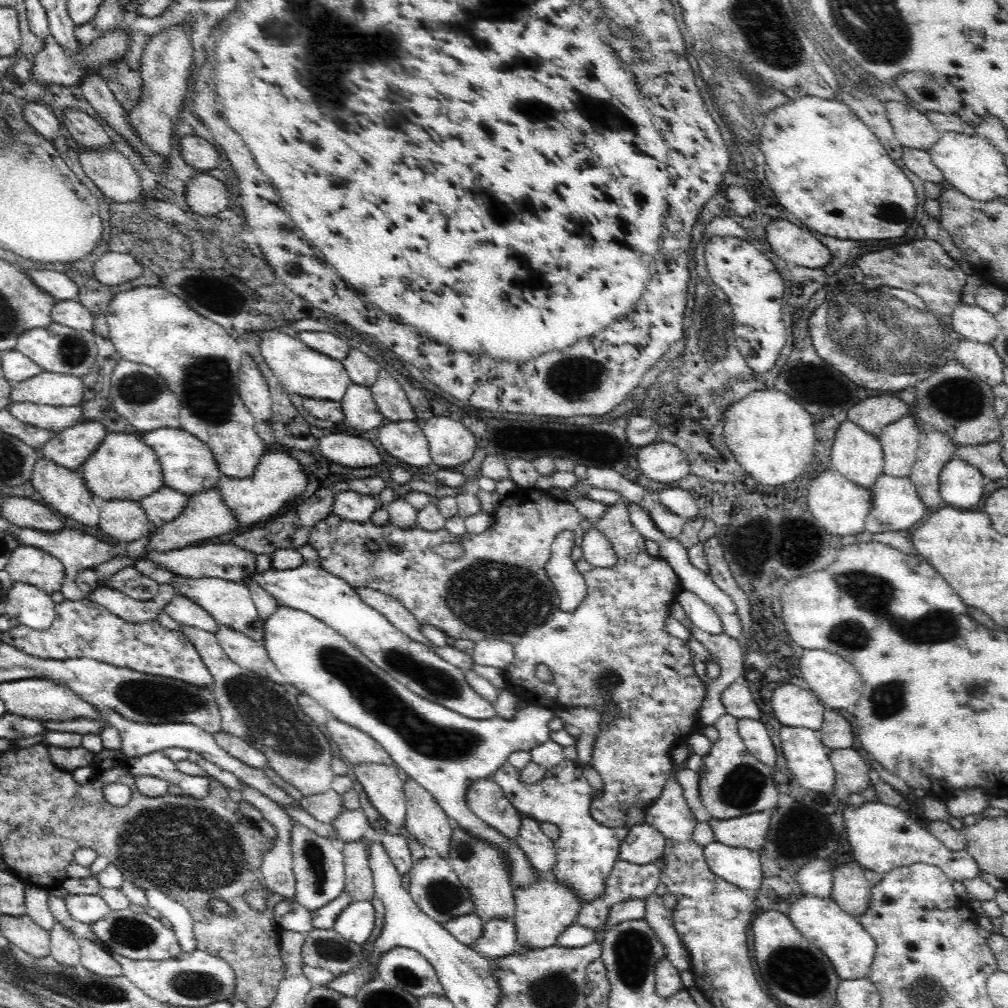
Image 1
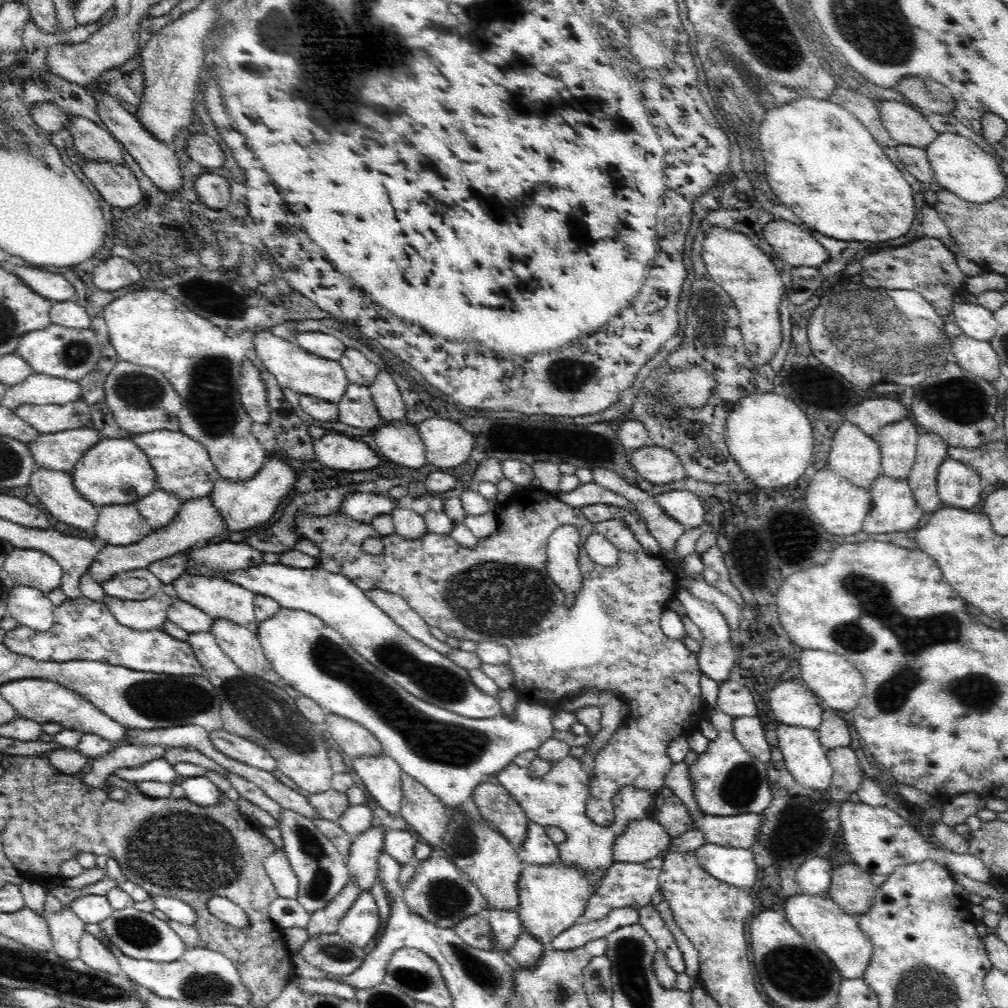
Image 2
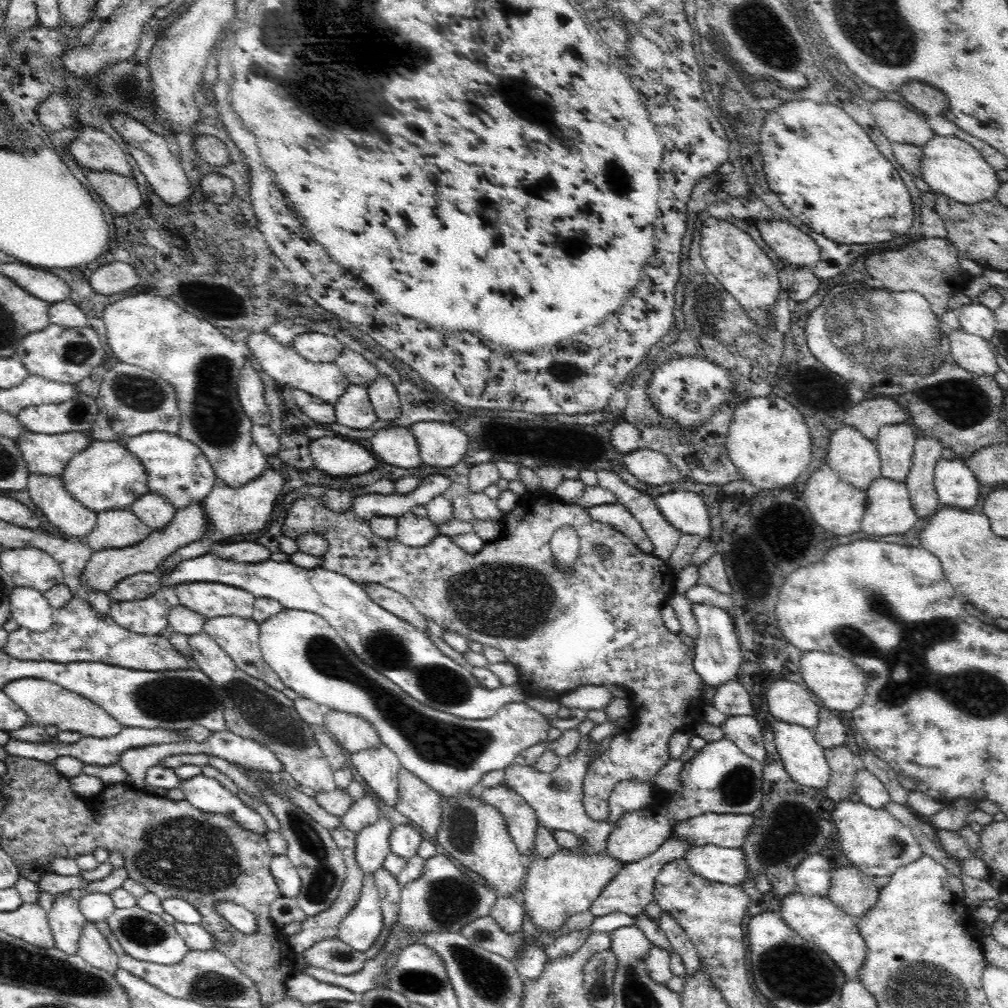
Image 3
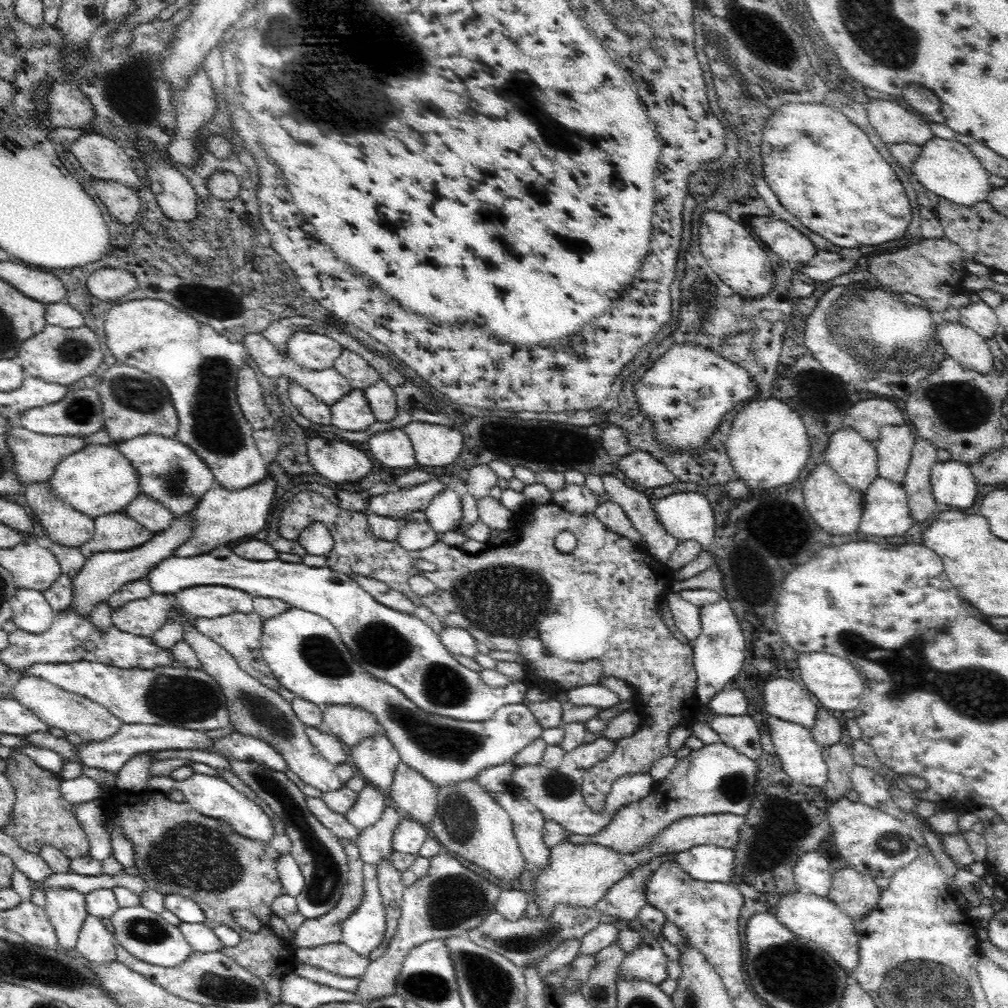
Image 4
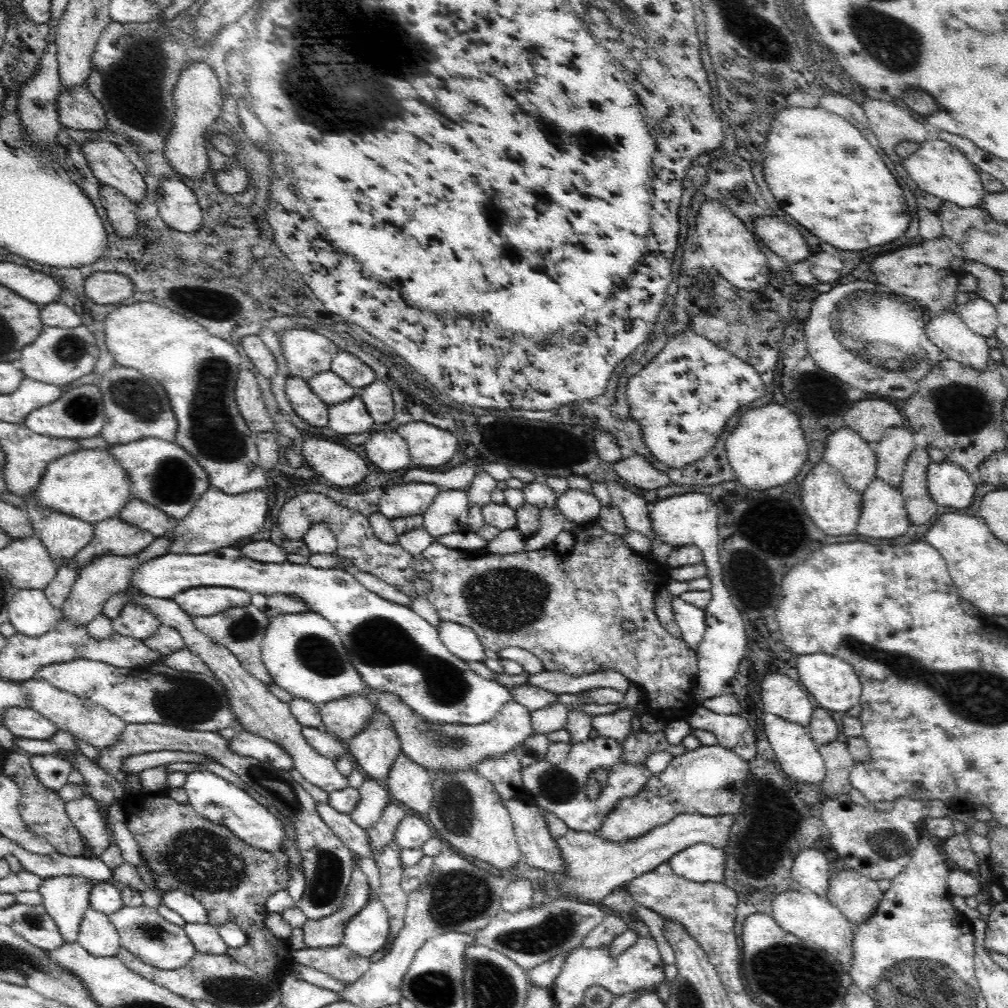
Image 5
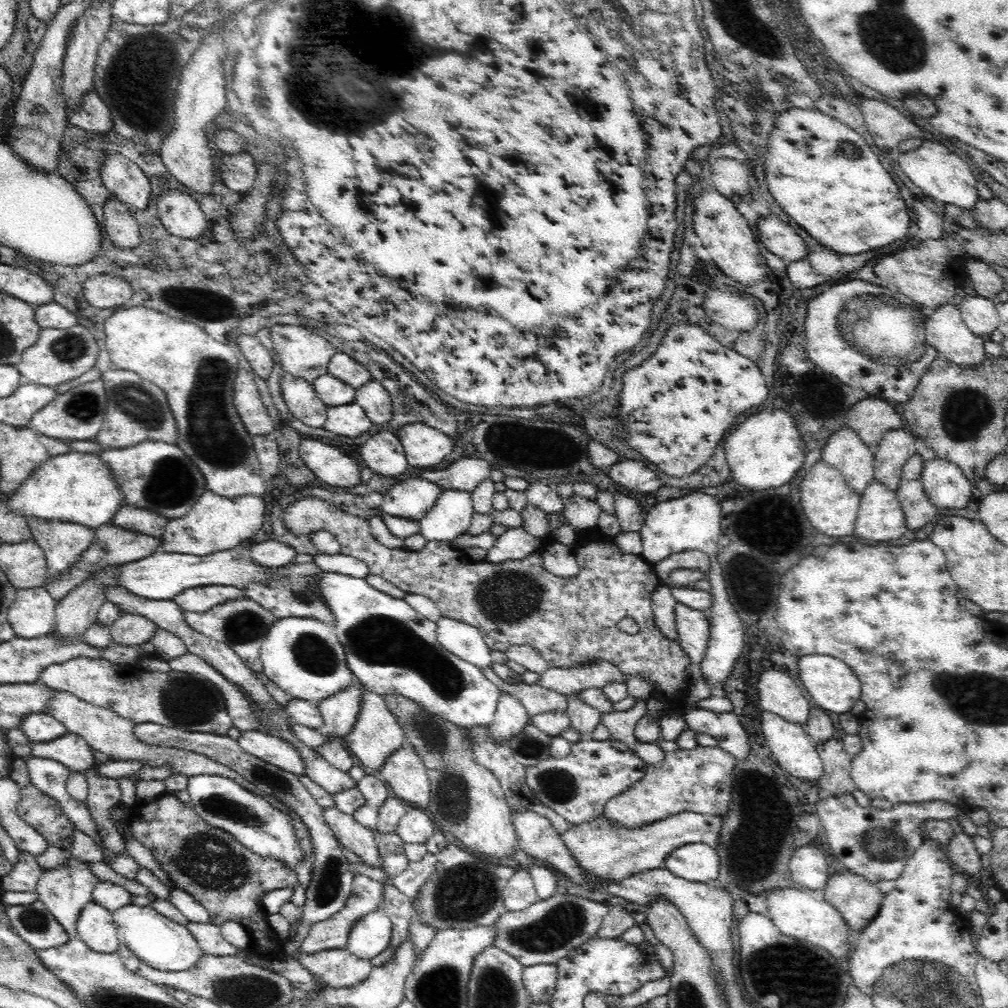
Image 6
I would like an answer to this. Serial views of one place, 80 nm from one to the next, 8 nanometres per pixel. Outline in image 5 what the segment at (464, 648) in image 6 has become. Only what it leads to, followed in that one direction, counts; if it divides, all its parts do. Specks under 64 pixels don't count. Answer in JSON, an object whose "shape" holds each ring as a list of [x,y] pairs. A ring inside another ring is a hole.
{"shape":[[[441,622],[437,629],[439,639],[454,656],[468,662],[484,660],[484,646],[472,629],[453,622]]]}

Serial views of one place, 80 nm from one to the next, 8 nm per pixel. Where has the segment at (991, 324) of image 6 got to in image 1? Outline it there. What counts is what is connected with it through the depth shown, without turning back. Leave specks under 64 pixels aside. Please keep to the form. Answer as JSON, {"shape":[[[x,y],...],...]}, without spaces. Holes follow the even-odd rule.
{"shape":[[[960,303],[947,317],[948,326],[964,339],[992,344],[999,333],[999,324],[993,314],[980,306]]]}

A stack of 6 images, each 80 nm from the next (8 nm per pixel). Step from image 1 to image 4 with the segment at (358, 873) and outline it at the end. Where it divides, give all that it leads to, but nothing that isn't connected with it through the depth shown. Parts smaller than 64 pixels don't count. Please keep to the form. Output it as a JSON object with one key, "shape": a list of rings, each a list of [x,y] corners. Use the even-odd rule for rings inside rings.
{"shape":[[[385,807],[381,817],[368,828],[359,831],[356,845],[360,860],[375,867],[382,859],[388,859],[393,851],[392,836],[401,817],[390,807]]]}

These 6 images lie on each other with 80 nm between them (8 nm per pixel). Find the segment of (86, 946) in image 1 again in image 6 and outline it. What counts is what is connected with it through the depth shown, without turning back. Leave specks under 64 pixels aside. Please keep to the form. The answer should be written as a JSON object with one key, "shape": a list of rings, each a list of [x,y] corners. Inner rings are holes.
{"shape":[[[90,901],[79,912],[77,922],[78,939],[88,946],[89,950],[102,954],[117,953],[120,946],[119,935],[112,915]]]}

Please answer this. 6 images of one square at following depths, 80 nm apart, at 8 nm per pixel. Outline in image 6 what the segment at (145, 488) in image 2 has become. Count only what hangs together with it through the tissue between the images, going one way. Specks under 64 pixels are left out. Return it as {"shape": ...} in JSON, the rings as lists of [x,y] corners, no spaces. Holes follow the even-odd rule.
{"shape":[[[75,451],[50,458],[44,465],[36,470],[36,474],[20,486],[16,494],[8,495],[10,499],[5,500],[7,507],[16,515],[22,515],[27,519],[36,517],[38,519],[74,522],[96,530],[104,524],[109,524],[117,514],[118,509],[124,506],[124,491],[120,484],[116,483],[116,476],[106,467],[102,456],[91,453],[78,453]]]}

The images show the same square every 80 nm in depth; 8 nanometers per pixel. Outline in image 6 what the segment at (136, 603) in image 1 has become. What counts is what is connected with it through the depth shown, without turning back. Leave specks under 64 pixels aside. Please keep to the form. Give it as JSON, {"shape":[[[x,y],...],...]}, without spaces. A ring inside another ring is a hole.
{"shape":[[[121,612],[120,618],[111,626],[111,637],[118,644],[142,644],[153,636],[157,626],[139,614]]]}

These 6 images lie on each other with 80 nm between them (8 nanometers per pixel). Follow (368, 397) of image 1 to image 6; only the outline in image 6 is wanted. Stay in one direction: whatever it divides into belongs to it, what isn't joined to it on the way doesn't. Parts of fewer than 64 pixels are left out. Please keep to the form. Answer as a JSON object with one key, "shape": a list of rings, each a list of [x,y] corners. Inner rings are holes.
{"shape":[[[354,400],[346,405],[327,407],[327,421],[323,424],[323,430],[354,438],[368,432],[372,425],[363,406]]]}

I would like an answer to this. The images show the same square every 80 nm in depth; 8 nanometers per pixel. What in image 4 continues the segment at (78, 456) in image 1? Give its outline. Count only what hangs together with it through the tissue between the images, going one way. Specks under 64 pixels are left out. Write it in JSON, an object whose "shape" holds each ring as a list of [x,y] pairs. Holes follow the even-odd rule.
{"shape":[[[17,423],[12,426],[11,433],[6,436],[6,442],[8,449],[12,451],[12,455],[16,459],[16,475],[24,482],[24,488],[31,481],[48,482],[56,472],[56,466],[60,466],[60,462],[63,462],[64,458],[83,450],[86,446],[82,436],[38,434],[26,430]]]}

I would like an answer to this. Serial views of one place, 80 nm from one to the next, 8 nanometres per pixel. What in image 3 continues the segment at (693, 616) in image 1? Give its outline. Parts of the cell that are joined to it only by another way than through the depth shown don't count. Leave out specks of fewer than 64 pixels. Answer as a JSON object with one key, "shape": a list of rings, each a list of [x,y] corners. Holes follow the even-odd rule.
{"shape":[[[690,602],[690,605],[699,628],[693,658],[695,671],[700,675],[703,684],[718,688],[725,682],[736,679],[740,668],[740,639],[736,635],[736,627],[724,609],[713,604],[696,604],[696,602]]]}

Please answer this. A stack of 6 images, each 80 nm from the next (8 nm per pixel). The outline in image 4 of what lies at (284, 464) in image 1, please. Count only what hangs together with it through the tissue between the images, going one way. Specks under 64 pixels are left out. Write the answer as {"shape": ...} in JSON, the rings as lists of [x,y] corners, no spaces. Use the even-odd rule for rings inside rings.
{"shape":[[[270,473],[257,484],[244,487],[241,490],[226,490],[220,483],[214,482],[212,487],[200,503],[194,508],[194,536],[179,546],[172,555],[180,558],[192,558],[199,554],[206,554],[216,546],[224,546],[243,537],[252,535],[267,528],[274,505],[274,493],[278,480],[274,480]]]}

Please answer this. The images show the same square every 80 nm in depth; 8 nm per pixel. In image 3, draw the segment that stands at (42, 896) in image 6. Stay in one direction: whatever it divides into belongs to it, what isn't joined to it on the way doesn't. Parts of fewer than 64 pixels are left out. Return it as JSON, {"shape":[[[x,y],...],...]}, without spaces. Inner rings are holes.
{"shape":[[[59,894],[54,896],[51,909],[47,912],[55,948],[67,956],[77,954],[80,935],[87,923],[86,917],[78,909],[78,902],[79,900]]]}

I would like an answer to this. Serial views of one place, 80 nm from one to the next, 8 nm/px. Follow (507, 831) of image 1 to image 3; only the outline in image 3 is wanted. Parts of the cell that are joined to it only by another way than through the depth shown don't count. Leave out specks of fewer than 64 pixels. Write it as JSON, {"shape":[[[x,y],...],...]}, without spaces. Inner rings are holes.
{"shape":[[[504,784],[480,790],[478,799],[484,805],[500,811],[506,823],[506,831],[512,837],[518,852],[525,860],[531,860],[529,857],[534,852],[534,832],[539,828],[532,807]]]}

